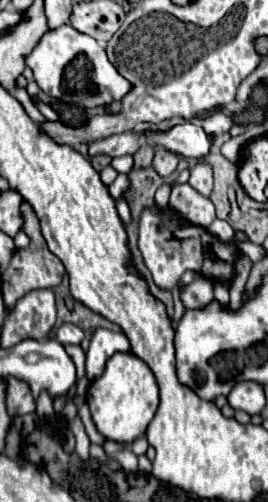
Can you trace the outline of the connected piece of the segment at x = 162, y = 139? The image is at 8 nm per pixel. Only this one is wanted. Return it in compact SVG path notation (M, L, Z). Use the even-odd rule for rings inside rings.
M190 121L172 127L168 133L146 133L146 139L148 143L164 147L172 153L196 159L204 157L212 145L212 139L204 133L204 129Z

